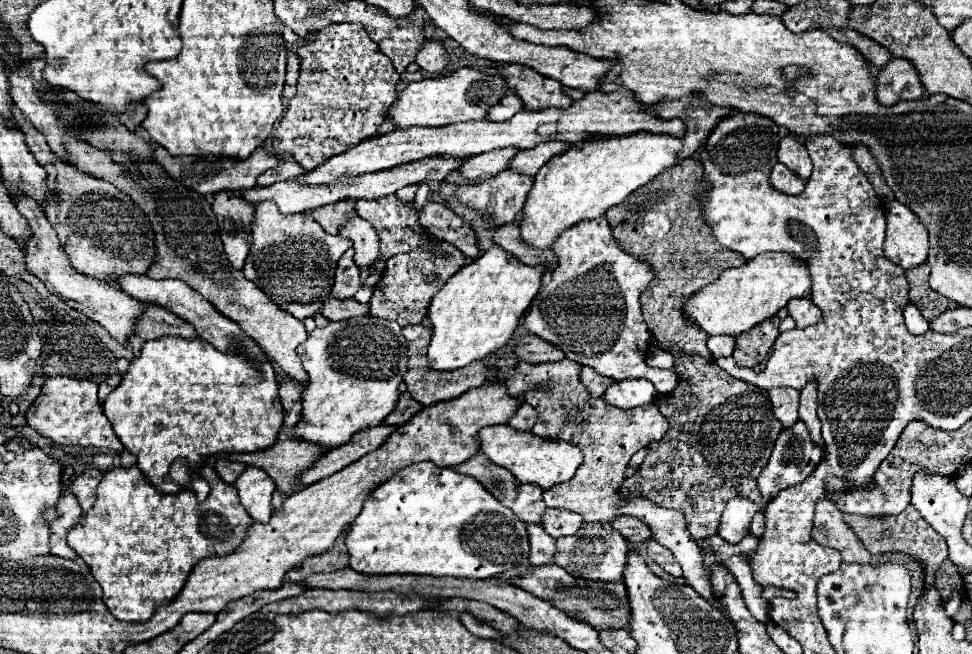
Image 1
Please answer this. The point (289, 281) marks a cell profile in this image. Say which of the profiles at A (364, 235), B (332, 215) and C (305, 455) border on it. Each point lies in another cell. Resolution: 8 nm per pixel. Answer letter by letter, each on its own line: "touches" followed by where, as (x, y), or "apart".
A: touches (347, 239)
B: touches (320, 225)
C: apart

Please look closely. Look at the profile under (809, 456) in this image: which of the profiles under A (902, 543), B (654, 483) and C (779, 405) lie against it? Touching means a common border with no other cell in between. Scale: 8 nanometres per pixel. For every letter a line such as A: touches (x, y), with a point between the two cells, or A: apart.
A: apart
B: touches (764, 467)
C: touches (790, 425)

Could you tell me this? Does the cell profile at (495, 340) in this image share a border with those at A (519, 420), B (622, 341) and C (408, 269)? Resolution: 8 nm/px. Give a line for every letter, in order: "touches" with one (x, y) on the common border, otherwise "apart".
A: apart
B: touches (536, 297)
C: touches (442, 287)

